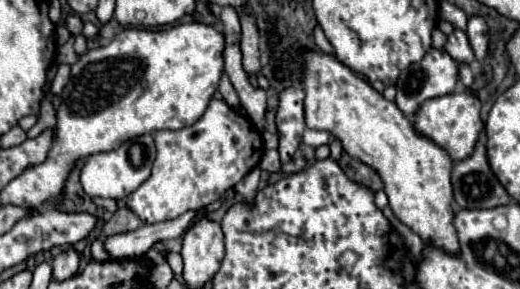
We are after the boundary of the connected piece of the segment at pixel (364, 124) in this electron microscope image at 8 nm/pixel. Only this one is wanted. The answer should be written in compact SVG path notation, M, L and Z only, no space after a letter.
M304 53L304 57L306 57L306 73L304 73L306 125L310 129L326 129L328 133L332 133L342 141L342 147L346 153L350 153L352 157L376 169L376 173L384 183L390 209L406 227L418 233L424 243L434 241L434 245L442 245L446 253L458 253L458 233L454 229L454 209L452 209L454 193L450 183L450 173L454 163L450 155L432 139L420 135L414 129L414 123L396 107L396 103L386 101L364 79L360 79L354 71L342 65L334 55Z

